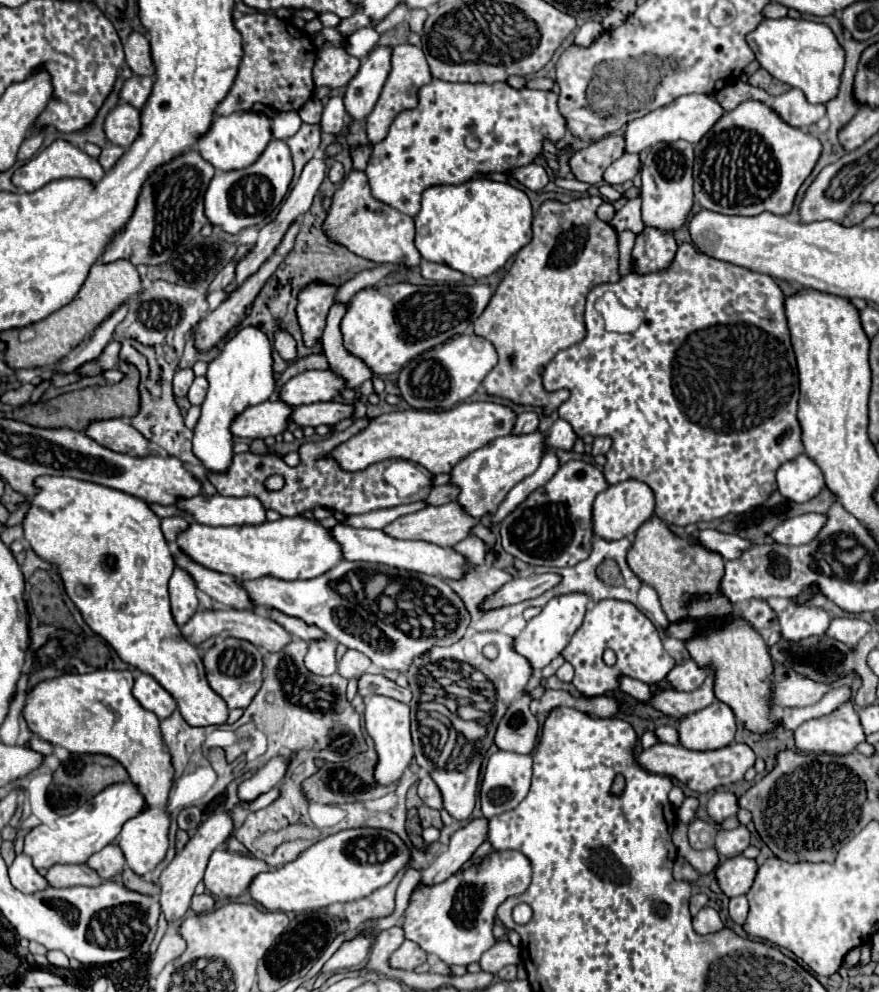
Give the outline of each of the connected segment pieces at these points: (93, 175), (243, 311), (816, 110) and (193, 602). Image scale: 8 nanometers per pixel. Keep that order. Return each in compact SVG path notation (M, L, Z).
M59 138L51 146L47 146L43 152L39 152L33 160L29 160L25 166L17 168L13 174L13 184L25 192L35 192L55 178L87 178L91 184L97 184L103 176L105 176L105 170L101 168L101 164L95 158L87 156L83 150L75 148L67 140Z
M295 222L289 230L287 230L287 234L285 234L285 238L281 240L281 244L277 246L277 250L273 252L273 256L259 268L259 272L257 274L253 274L251 278L247 278L245 282L243 282L243 286L239 286L233 294L229 294L229 298L227 300L223 300L213 312L209 312L209 316L207 316L207 320L205 322L201 322L201 324L197 324L195 328L193 328L193 332L195 332L195 346L197 346L197 350L201 350L201 352L205 352L205 350L209 350L211 346L215 346L235 324L239 324L245 316L247 316L247 312L249 312L249 308L251 308L251 302L255 300L255 296L259 294L259 290L261 290L261 286L267 282L267 278L277 270L277 266L281 264L281 260L285 258L285 254L293 248L293 240L295 240L295 236L297 236L297 232L299 232L299 224Z
M791 88L793 92L785 92L777 96L771 104L771 108L791 126L807 130L811 124L815 124L819 118L825 116L823 104L809 104L801 90Z
M175 568L171 580L169 580L169 594L171 594L171 612L175 622L181 626L185 624L199 608L197 600L197 586L189 572L183 568Z

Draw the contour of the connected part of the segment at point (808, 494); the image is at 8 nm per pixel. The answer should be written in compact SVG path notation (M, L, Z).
M799 454L777 470L777 484L785 498L793 502L805 502L821 492L825 478L821 468L807 454Z

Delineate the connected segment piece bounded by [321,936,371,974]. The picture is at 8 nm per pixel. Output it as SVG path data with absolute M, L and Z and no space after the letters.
M357 936L351 942L345 942L323 966L321 974L331 974L333 970L343 970L343 968L355 968L361 966L361 962L367 958L371 948L371 938L367 936Z

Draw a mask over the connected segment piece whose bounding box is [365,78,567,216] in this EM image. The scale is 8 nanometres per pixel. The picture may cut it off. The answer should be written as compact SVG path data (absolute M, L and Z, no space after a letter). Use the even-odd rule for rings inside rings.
M433 78L417 92L417 108L401 112L387 138L373 148L365 174L379 202L415 216L425 188L527 166L541 154L543 138L557 142L565 130L565 118L557 110L553 92L515 90L505 82L451 84Z

